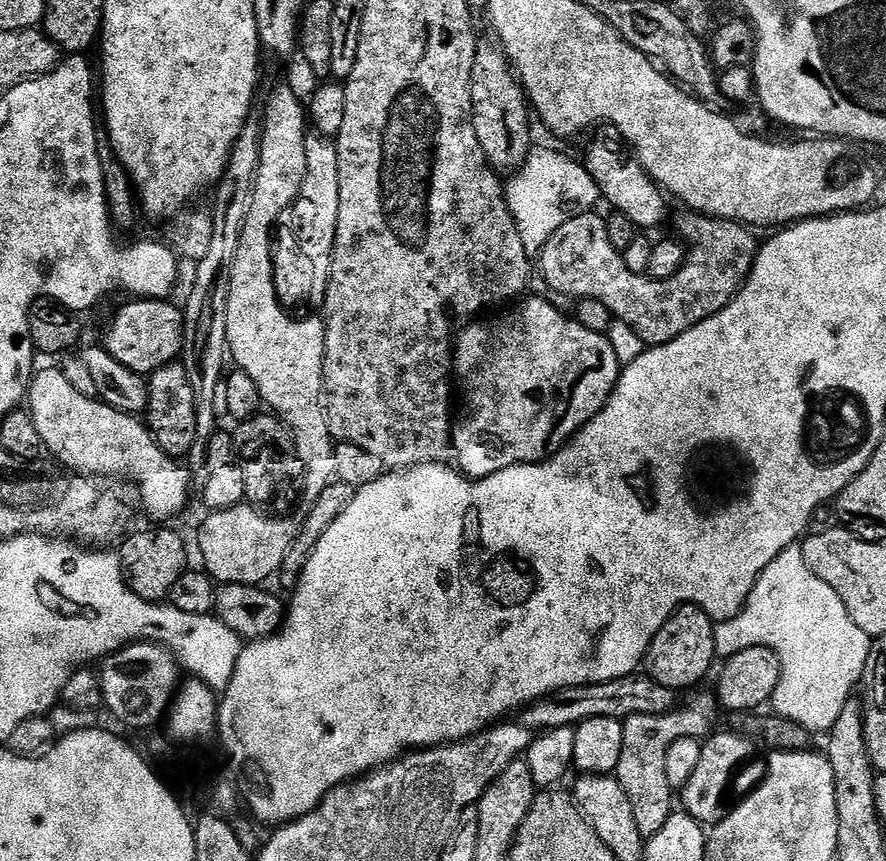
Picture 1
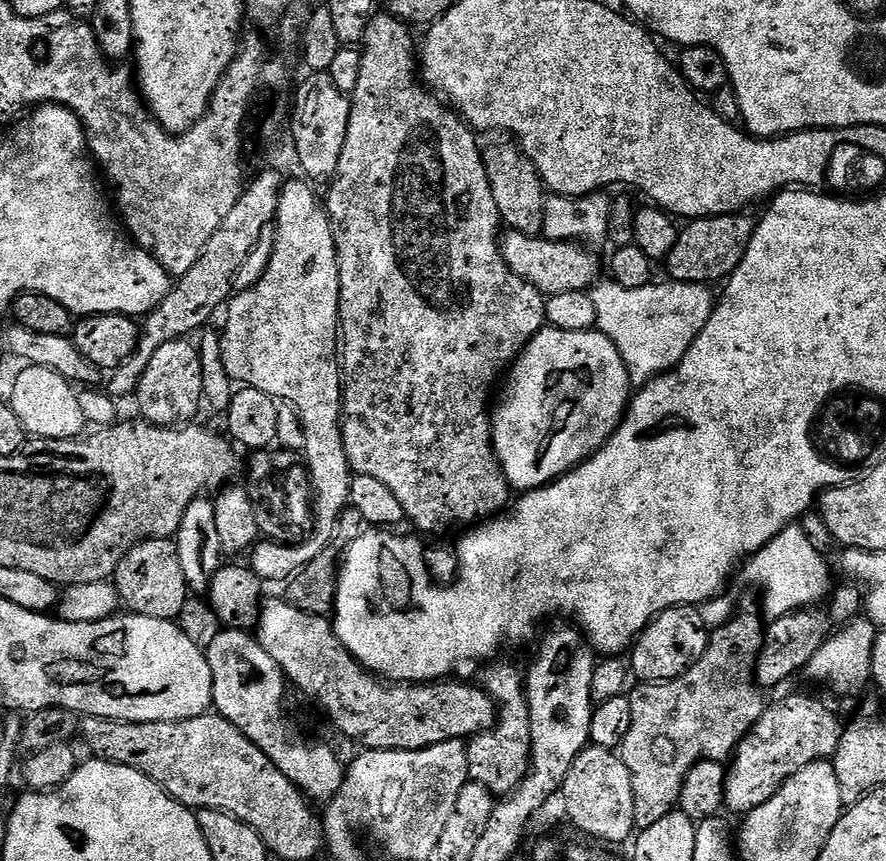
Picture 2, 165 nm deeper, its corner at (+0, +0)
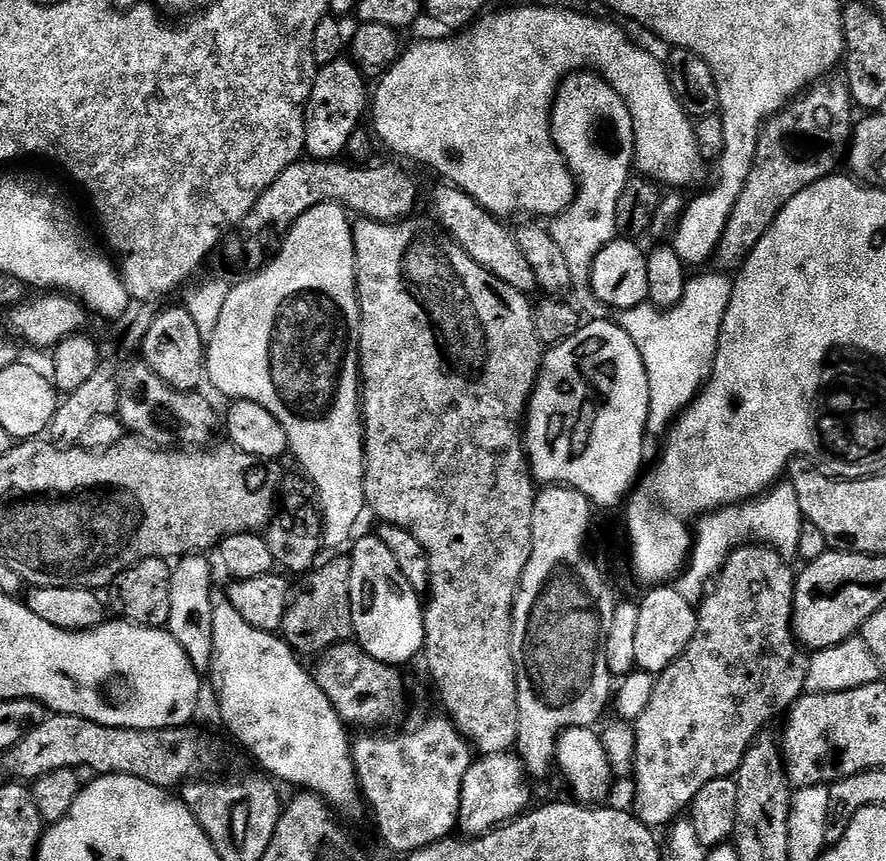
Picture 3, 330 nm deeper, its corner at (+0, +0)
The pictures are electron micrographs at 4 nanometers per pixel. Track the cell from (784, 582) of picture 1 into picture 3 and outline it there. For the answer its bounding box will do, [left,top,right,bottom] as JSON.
[674,482,805,605]

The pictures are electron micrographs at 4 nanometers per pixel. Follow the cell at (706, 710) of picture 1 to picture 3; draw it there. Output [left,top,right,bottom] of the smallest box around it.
[634,542,809,830]

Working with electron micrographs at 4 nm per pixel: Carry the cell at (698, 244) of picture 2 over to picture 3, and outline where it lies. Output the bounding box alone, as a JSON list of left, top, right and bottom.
[714,78,854,273]

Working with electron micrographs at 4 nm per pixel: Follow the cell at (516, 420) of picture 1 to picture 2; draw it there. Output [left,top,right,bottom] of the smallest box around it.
[490,326,630,494]

